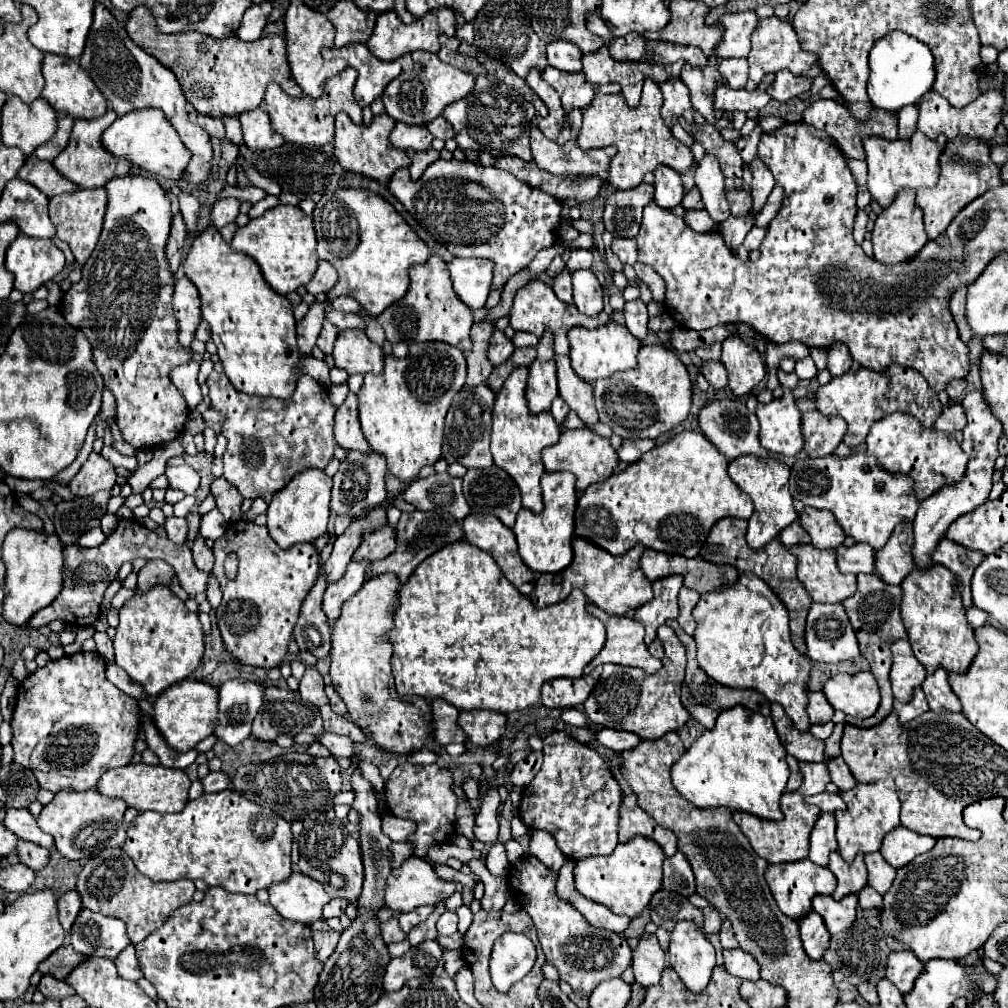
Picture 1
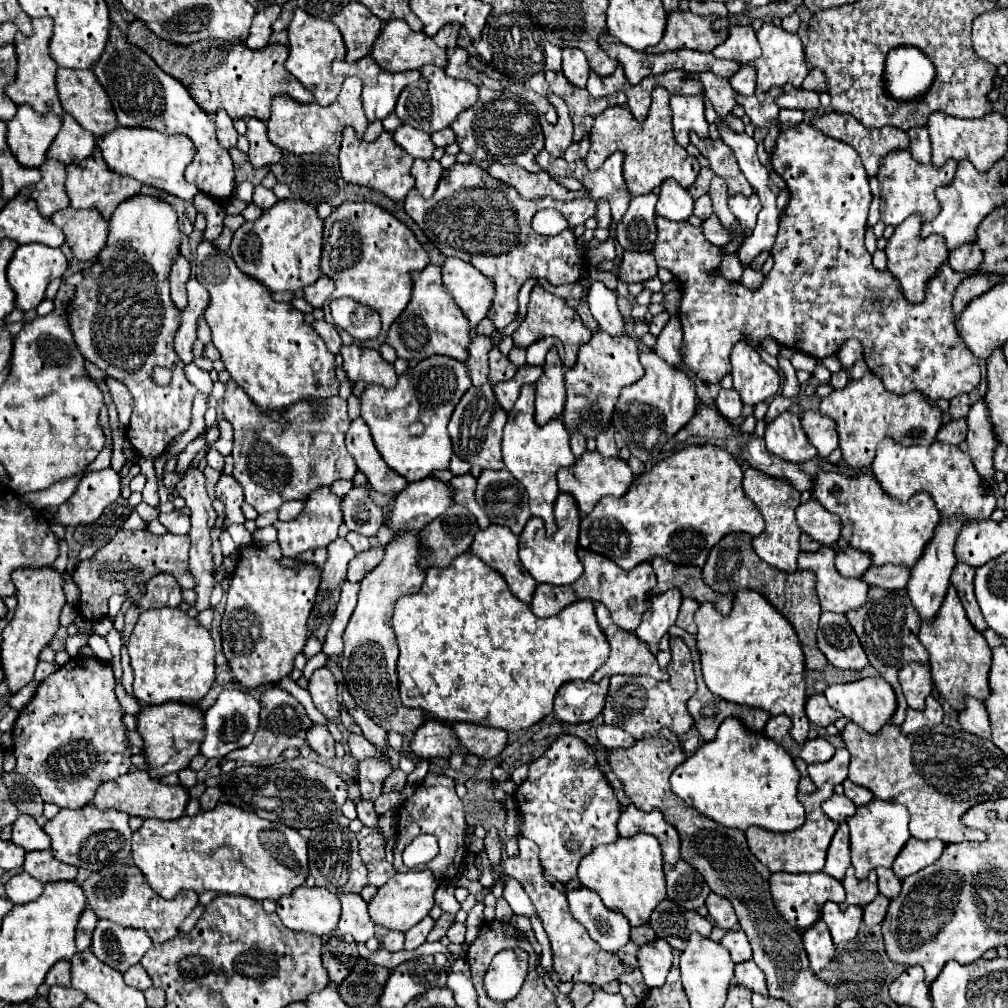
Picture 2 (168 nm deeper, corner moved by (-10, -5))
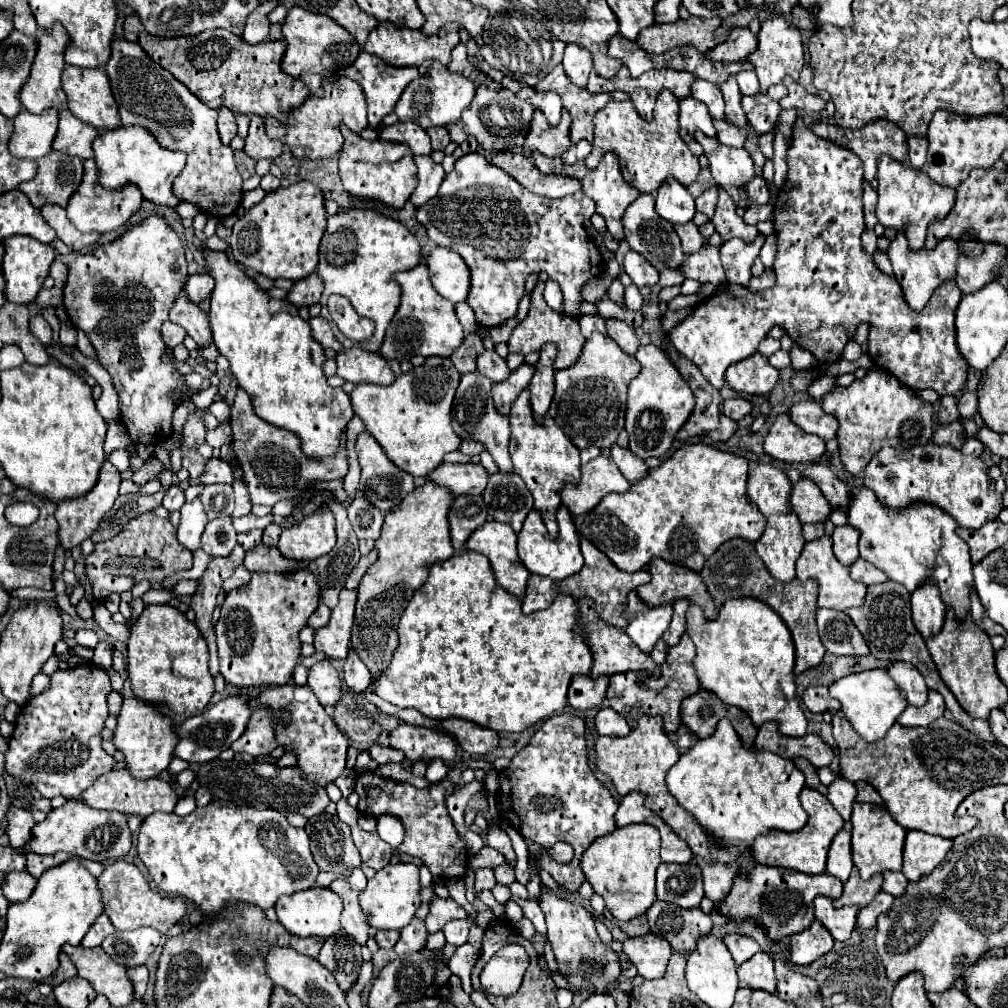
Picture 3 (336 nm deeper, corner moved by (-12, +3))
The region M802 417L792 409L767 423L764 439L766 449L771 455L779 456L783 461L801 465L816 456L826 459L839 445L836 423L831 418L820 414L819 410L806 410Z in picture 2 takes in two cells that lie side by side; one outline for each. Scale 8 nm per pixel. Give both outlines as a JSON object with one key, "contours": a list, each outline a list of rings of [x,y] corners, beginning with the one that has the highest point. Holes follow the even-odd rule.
{"contours":[[[[795,409],[778,414],[767,423],[762,438],[768,452],[783,461],[801,465],[818,456],[817,449],[801,427],[801,417]]],[[[806,410],[801,417],[801,427],[818,456],[826,459],[839,445],[836,423],[831,418],[820,414],[819,410]]]]}

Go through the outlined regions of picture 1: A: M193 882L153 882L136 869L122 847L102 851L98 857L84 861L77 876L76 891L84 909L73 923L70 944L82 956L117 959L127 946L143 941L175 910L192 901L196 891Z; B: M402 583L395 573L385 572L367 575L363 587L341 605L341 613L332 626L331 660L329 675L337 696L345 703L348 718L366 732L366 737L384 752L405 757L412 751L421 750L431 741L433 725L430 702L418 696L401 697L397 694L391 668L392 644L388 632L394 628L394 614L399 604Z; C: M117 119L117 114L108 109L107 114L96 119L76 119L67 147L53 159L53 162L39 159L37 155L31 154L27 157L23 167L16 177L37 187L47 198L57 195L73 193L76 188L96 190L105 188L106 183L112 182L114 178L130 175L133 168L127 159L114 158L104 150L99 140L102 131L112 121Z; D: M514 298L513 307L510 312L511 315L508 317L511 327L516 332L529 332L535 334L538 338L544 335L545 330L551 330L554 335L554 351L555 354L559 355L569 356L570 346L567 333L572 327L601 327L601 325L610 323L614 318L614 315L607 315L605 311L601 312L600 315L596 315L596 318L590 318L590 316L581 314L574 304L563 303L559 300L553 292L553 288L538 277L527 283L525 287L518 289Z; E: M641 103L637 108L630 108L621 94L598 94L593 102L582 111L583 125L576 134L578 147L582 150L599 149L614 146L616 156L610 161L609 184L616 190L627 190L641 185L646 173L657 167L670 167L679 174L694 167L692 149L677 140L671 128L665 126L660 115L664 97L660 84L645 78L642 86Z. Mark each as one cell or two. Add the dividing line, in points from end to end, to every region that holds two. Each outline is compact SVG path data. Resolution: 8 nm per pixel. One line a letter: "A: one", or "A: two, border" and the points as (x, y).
A: two, border (84, 908), (119, 918), (126, 926), (127, 935), (132, 943)
B: one
C: two, border (53, 162), (52, 165), (76, 187)
D: one
E: one

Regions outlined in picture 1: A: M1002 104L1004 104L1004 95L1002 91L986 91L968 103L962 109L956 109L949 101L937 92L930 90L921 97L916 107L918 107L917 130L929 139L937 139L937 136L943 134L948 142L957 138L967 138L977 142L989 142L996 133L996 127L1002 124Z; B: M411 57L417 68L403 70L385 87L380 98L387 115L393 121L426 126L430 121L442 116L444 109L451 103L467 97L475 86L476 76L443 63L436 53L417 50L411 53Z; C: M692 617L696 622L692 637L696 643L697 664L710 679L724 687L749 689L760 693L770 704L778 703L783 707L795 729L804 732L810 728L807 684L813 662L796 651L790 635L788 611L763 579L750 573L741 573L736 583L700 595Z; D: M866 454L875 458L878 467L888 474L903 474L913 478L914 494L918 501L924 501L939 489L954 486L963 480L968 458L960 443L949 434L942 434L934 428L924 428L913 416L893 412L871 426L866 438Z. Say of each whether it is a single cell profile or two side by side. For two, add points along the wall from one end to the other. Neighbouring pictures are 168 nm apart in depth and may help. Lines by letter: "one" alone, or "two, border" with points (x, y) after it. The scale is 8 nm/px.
A: one
B: one
C: one
D: one

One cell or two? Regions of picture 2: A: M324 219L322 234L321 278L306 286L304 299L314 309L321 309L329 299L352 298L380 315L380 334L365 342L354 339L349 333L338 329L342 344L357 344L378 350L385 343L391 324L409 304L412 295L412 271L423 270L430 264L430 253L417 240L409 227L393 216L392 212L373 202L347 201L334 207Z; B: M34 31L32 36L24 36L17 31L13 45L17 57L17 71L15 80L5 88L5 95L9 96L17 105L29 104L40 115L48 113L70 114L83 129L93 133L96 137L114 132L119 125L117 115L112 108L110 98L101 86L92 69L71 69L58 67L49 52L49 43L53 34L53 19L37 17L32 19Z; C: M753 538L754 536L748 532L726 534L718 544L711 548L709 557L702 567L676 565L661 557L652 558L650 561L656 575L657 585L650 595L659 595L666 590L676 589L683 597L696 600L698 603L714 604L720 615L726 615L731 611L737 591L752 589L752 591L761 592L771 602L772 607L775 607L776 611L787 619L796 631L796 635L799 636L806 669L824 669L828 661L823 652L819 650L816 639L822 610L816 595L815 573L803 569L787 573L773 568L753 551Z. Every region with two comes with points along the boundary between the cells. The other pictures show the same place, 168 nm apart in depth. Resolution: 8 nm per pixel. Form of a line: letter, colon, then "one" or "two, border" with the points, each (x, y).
A: two, border (322, 275), (326, 275), (334, 284), (330, 293), (331, 298)
B: two, border (57, 66), (55, 71), (55, 89), (64, 112)
C: two, border (702, 567), (701, 576), (708, 585), (721, 593), (735, 593)

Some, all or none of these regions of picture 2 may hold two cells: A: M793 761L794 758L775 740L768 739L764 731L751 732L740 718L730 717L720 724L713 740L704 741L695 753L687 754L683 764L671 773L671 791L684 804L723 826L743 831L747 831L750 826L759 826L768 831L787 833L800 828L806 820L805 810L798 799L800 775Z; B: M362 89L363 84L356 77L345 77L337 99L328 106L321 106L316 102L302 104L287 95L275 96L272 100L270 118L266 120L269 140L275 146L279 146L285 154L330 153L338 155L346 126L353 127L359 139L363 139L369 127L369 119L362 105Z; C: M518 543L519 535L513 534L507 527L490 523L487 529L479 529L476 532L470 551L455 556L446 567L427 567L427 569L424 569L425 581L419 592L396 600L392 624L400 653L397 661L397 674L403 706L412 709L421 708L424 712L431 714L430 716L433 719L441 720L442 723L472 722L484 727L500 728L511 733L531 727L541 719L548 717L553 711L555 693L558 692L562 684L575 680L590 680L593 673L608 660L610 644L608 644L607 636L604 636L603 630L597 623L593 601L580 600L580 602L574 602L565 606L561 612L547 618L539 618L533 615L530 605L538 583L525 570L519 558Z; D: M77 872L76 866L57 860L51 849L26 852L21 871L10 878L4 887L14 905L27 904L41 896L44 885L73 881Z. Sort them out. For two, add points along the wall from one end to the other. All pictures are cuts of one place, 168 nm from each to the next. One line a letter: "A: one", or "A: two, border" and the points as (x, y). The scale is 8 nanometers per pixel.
A: one
B: one
C: two, border (469, 551), (472, 551), (488, 563), (504, 579), (508, 589), (529, 605)
D: two, border (21, 870), (26, 871), (43, 885)

